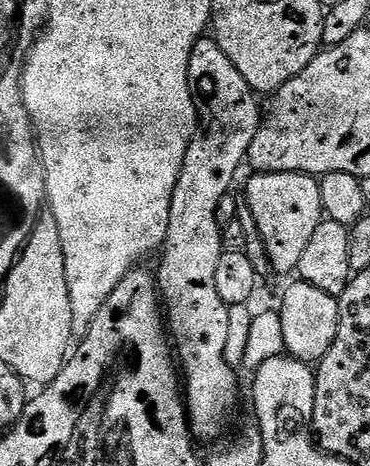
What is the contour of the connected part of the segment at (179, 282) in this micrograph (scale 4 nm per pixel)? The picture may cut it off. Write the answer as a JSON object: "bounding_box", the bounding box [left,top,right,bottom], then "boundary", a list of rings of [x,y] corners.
{"bounding_box":[156,38,264,440],"boundary":[[[213,38],[199,39],[192,49],[190,81],[200,92],[204,122],[184,157],[156,278],[184,380],[186,414],[195,436],[202,440],[216,438],[238,407],[237,374],[224,357],[230,308],[216,293],[214,280],[223,252],[223,224],[218,223],[218,210],[234,183],[234,174],[247,162],[252,141],[262,128],[264,107],[258,104],[259,92],[250,87]]]}

